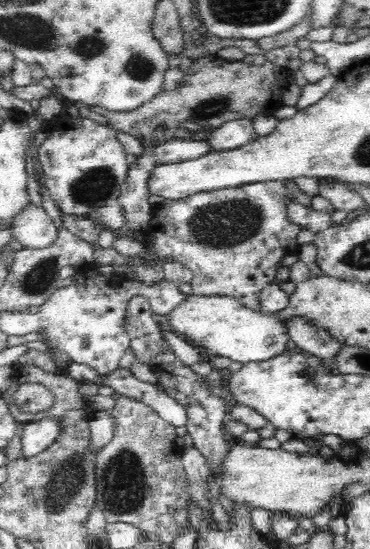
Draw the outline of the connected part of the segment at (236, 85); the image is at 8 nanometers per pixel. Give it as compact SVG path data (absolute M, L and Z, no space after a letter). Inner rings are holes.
M247 54L239 61L226 60L218 55L201 57L193 60L192 65L186 69L183 81L178 89L174 89L174 91L162 91L154 99L148 101L148 104L142 105L132 111L117 112L104 109L104 107L97 110L102 117L107 117L108 125L112 125L118 131L134 135L140 141L143 148L149 145L151 149L155 150L158 145L164 145L166 141L177 139L206 141L212 131L220 129L228 121L236 121L236 119L242 118L251 119L257 113L273 115L283 105L281 98L286 87L289 85L291 74L292 71L290 69L284 67L284 65L274 65L274 63L266 59L264 54ZM186 121L196 122L198 130L188 131L180 127L180 123Z

